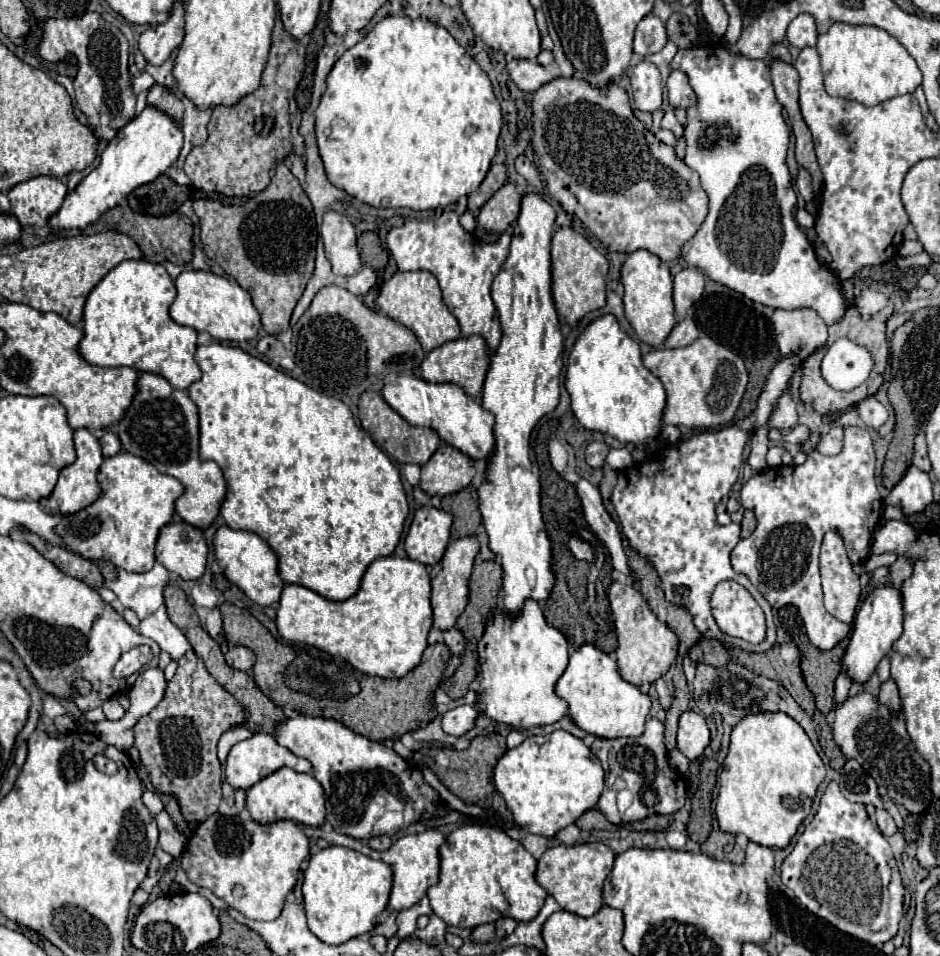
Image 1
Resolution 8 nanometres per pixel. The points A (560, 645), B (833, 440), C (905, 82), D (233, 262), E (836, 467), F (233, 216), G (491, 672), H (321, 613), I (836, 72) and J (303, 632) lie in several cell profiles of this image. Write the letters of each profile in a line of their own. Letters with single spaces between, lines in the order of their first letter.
A G
B
C I
D F
E
H J

